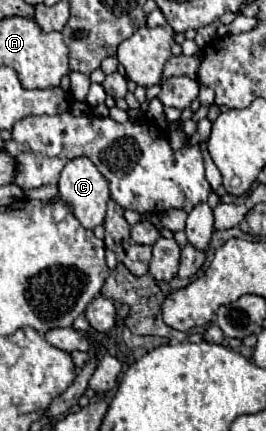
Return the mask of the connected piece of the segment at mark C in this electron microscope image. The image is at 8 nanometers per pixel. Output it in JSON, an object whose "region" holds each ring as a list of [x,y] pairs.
{"region":[[[78,156],[74,160],[70,160],[58,180],[58,188],[60,192],[56,194],[56,200],[62,200],[66,204],[72,206],[74,216],[80,220],[82,226],[86,226],[88,230],[94,230],[98,224],[104,222],[106,216],[106,202],[110,200],[110,184],[108,180],[100,174],[98,166],[86,158],[86,156]]]}

